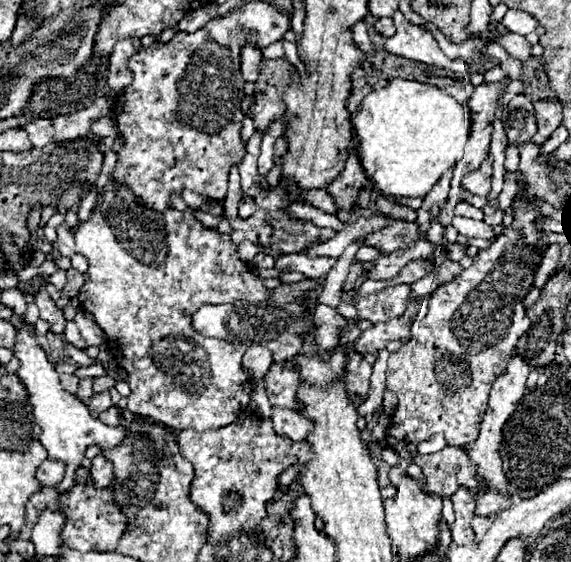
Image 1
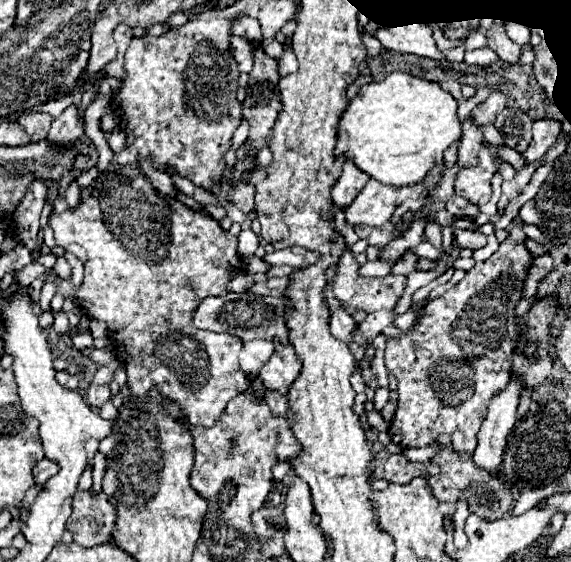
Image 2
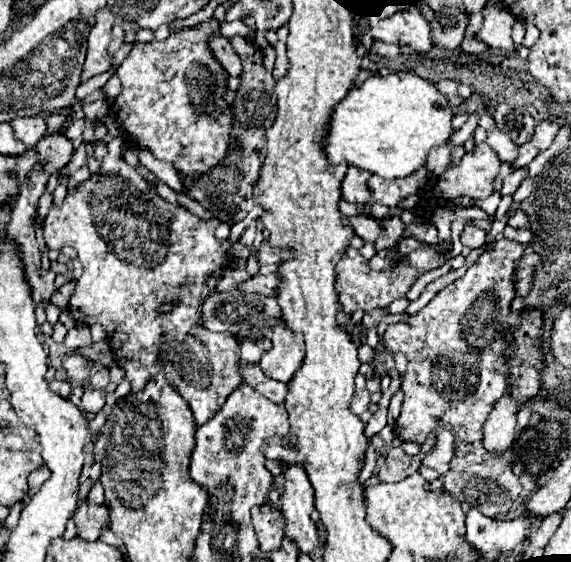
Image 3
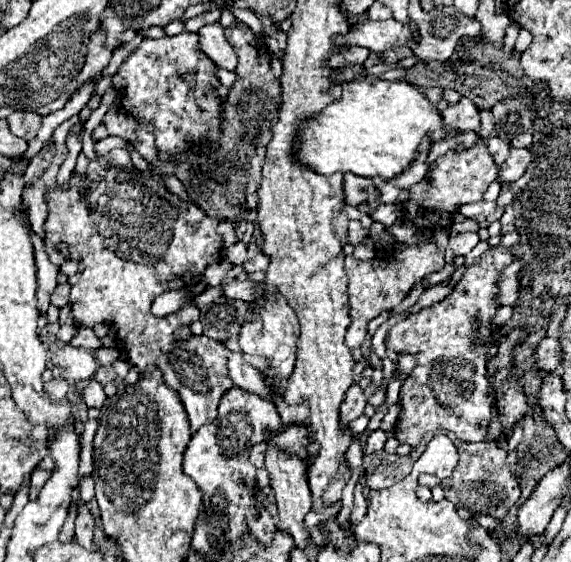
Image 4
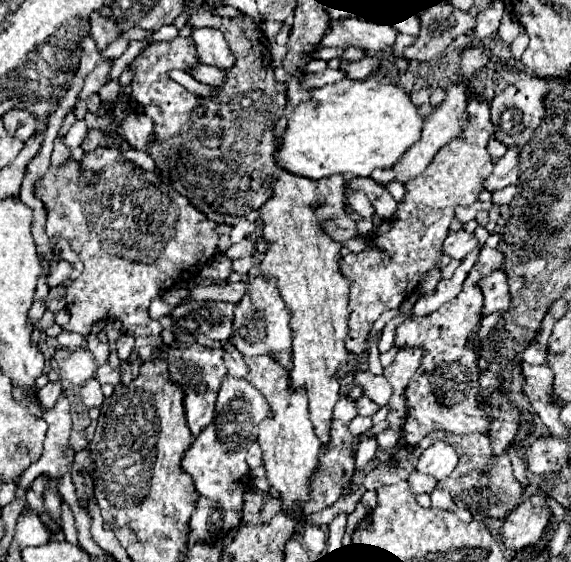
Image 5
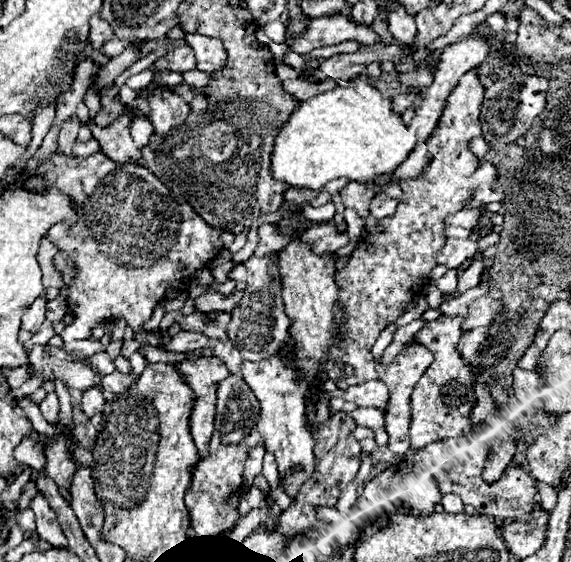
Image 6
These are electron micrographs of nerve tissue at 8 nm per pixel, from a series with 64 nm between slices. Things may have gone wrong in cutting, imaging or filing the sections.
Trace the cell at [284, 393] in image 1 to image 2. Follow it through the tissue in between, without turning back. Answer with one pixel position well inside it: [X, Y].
[283, 369]

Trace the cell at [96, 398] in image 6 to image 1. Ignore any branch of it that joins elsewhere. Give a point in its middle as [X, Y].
[100, 402]

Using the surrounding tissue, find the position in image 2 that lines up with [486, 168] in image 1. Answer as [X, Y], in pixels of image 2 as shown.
[485, 176]

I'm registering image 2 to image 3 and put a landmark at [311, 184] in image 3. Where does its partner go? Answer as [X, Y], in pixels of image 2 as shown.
[308, 189]

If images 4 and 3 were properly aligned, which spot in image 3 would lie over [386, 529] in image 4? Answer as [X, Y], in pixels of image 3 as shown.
[389, 524]

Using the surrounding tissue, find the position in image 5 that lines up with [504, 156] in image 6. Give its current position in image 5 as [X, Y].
[513, 157]

